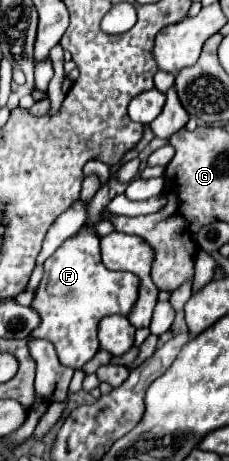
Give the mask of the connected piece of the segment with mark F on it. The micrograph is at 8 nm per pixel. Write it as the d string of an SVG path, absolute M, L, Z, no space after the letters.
M91 226L81 228L77 236L67 238L55 254L45 260L45 276L31 304L41 314L41 326L35 328L33 336L53 342L63 366L81 368L99 350L99 320L109 314L127 316L137 300L137 286L137 276L111 272L101 264L99 236L95 236Z

